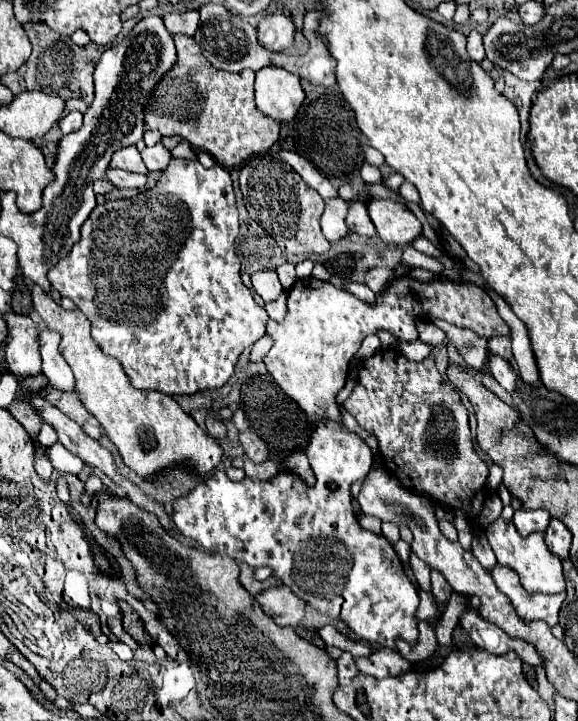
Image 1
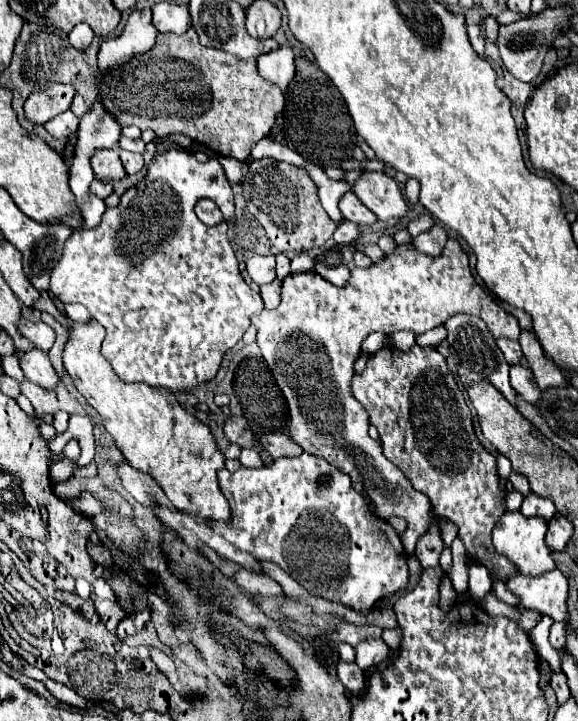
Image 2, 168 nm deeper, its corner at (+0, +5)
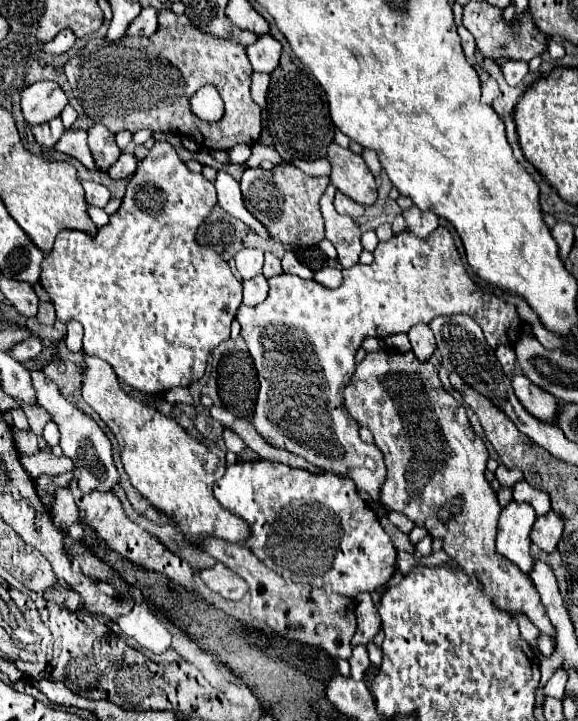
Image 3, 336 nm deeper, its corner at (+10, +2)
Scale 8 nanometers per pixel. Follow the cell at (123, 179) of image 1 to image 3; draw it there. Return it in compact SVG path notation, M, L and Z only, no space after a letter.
M67 130L55 144L55 150L77 158L85 168L89 170L97 170L95 160L91 156L91 150L87 146L87 132L85 130Z

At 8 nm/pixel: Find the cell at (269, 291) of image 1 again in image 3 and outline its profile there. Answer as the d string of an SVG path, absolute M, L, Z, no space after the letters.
M241 248L235 254L235 262L237 262L237 270L243 278L253 278L257 274L261 274L263 268L263 250L255 250L255 248Z

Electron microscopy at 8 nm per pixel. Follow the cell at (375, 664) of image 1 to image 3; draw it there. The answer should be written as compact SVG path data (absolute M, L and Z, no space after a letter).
M355 646L353 648L353 654L349 658L349 664L351 664L351 678L353 680L361 680L365 670L369 668L369 656L367 656L367 648L365 646Z

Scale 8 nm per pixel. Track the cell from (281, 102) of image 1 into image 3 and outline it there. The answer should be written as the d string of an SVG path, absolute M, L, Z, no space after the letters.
M267 32L267 34L259 36L255 44L247 46L247 54L249 54L249 60L251 60L253 70L271 74L271 72L279 66L281 42L275 40L275 38Z

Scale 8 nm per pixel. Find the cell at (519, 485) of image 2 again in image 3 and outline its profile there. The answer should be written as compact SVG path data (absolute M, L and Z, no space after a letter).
M499 464L499 468L495 470L495 478L501 486L513 486L517 480L523 478L523 472L519 468L507 468L507 466Z

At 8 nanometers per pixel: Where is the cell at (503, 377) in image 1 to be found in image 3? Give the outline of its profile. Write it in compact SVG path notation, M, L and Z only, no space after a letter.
M523 374L513 376L513 388L515 388L519 402L525 406L525 410L529 414L533 414L535 418L545 420L545 422L555 422L555 418L559 414L559 408L557 408L559 400L555 396L541 390L539 386L535 386Z

